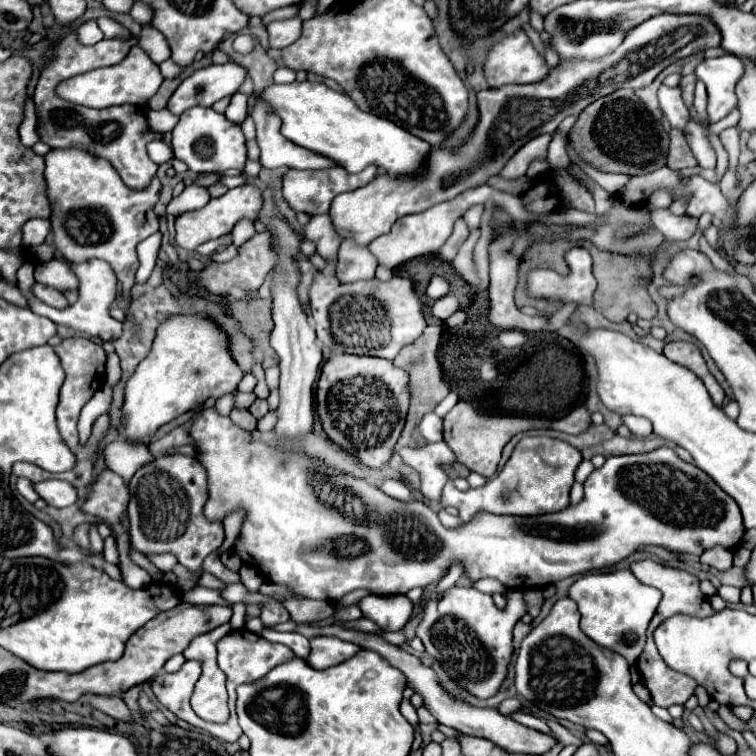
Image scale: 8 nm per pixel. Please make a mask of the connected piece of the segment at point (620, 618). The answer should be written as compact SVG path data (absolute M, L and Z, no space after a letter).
M621 569L581 577L569 587L567 597L575 599L581 613L581 629L587 637L591 637L597 645L623 655L629 665L637 661L645 647L647 625L661 601L661 593L657 589L643 585L629 569Z

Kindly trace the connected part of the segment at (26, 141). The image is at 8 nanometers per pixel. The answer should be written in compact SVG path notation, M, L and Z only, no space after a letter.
M27 99L25 119L23 119L23 125L21 125L19 133L21 133L21 143L25 147L33 147L39 141L39 135L37 135L37 117L35 117L35 107L33 107L31 99Z

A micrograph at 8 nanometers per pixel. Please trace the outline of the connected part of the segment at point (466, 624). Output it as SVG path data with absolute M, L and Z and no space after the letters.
M451 587L451 589L445 589L437 599L433 599L425 605L425 615L423 615L421 623L417 625L417 637L423 641L427 653L437 657L441 661L443 669L461 687L465 687L467 691L471 691L479 699L493 697L499 691L499 687L507 675L507 665L513 655L513 627L527 613L523 591L510 590L509 595L507 609L501 611L495 607L491 595L487 595L487 593L481 593L473 587Z

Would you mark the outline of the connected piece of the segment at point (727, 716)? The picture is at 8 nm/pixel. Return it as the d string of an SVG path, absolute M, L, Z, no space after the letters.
M721 705L718 710L718 715L723 719L723 721L732 729L743 732L745 730L750 730L746 722L738 719L731 711L728 705Z

